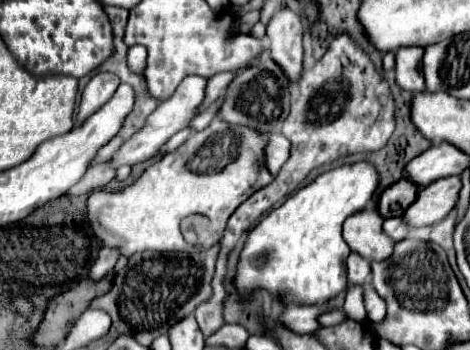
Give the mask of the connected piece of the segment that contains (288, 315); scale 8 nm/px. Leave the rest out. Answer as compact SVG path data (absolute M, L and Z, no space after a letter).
M287 305L279 317L283 325L287 325L295 333L315 333L321 329L319 315L327 313L323 305Z

